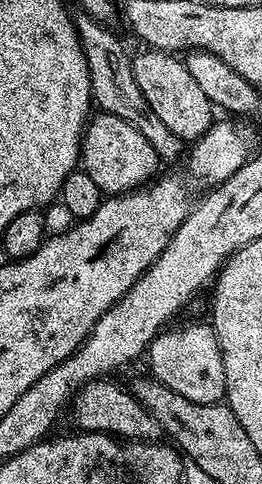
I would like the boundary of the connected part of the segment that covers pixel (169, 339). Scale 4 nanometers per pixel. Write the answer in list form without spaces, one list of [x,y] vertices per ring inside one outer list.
[[[211,324],[165,328],[156,334],[146,350],[151,376],[185,399],[200,404],[221,404],[225,400],[226,371],[222,351]]]

